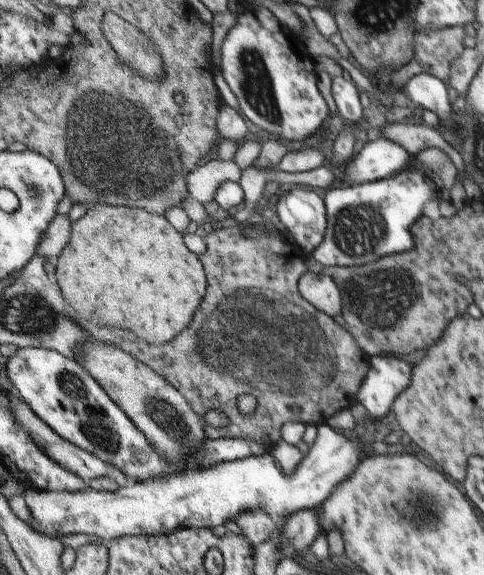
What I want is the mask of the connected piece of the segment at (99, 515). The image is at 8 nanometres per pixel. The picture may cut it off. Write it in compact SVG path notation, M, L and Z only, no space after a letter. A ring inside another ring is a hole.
M328 424L317 425L316 441L306 448L300 465L292 475L284 475L270 453L259 456L248 456L236 461L225 461L220 466L210 467L206 471L180 471L168 479L150 479L150 483L133 483L122 486L117 492L88 491L46 491L34 488L23 495L32 513L28 525L48 537L58 538L66 535L82 534L102 537L111 542L126 536L166 535L182 528L213 528L224 525L226 521L237 521L241 514L254 509L268 511L274 519L288 517L300 509L312 509L322 505L340 486L340 481L350 479L358 461L366 459L369 447L373 444L361 442L361 439L348 438L344 433L334 431Z

